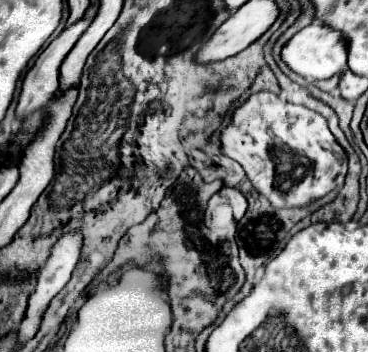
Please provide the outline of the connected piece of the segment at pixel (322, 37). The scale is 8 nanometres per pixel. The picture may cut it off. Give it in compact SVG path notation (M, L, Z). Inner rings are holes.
M315 21L313 25L305 27L303 31L299 31L281 51L283 61L301 77L305 77L307 81L319 81L319 79L329 79L337 73L341 73L347 67L347 47L349 47L349 39L337 31L331 29L327 23Z

